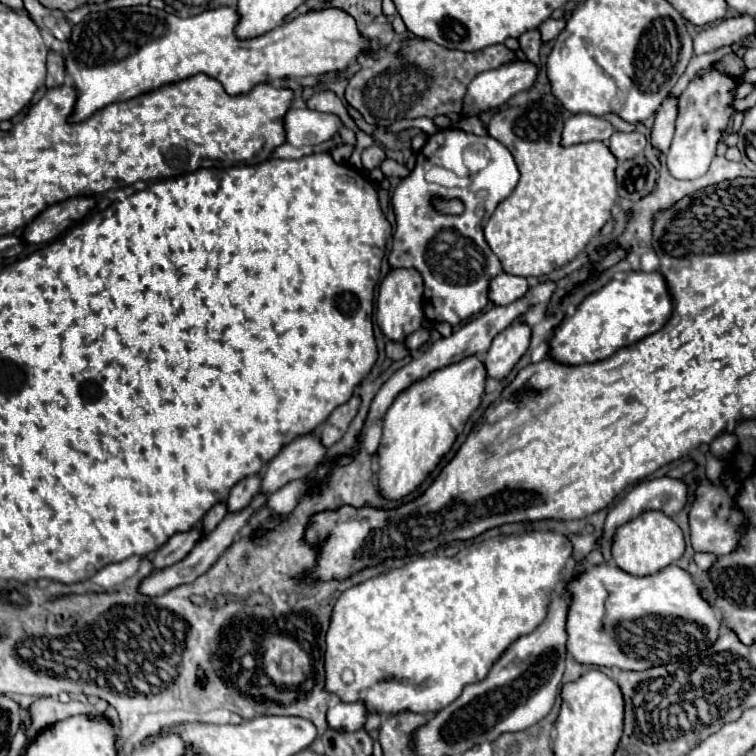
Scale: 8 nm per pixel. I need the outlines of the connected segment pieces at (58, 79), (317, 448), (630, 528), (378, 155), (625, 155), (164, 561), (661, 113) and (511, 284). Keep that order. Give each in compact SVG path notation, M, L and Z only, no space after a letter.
M50 50L48 54L48 76L46 76L46 88L62 86L66 82L66 68L64 68L64 58L58 56L56 52Z
M310 432L308 436L298 436L292 444L286 444L266 466L262 478L262 492L272 494L280 490L284 484L292 480L302 480L320 464L326 456L324 444L316 440L316 434Z
M660 510L642 512L640 516L636 516L636 520L630 520L626 524L622 524L614 532L612 558L618 564L618 568L622 568L624 572L634 574L634 576L654 574L662 568L666 568L668 564L676 562L682 554L684 554L682 530L678 528L678 524L672 518L668 518Z
M372 144L370 148L364 148L364 150L362 150L362 166L364 166L364 170L368 170L368 172L374 170L374 168L378 168L384 158L386 158L384 150L382 150L380 146L376 146L376 144Z
M616 132L608 142L608 148L616 156L616 160L628 160L640 154L644 146L646 146L646 138L640 132Z
M194 526L188 532L180 532L176 536L172 536L172 540L168 540L168 544L164 544L164 548L160 548L156 552L156 556L152 558L152 564L162 570L168 568L172 564L178 564L180 560L184 560L184 556L198 544L200 540L200 526Z
M668 96L656 112L656 120L652 128L652 142L664 154L668 152L672 136L674 136L676 112L678 112L678 96Z
M498 274L496 278L490 280L490 292L488 298L496 304L496 306L508 306L514 300L522 298L528 290L528 282L526 278L520 276L512 276L512 274Z

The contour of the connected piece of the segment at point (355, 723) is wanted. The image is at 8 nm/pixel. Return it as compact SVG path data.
M336 700L330 708L328 708L328 726L332 730L338 730L338 732L356 732L364 726L364 720L366 720L366 706L362 702L352 702L352 704L346 704L346 702L340 702Z

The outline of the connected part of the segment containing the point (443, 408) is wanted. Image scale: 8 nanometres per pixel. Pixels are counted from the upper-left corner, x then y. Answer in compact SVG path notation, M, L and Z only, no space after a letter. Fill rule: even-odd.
M466 356L456 364L448 364L424 380L410 384L396 396L384 416L378 486L386 498L398 500L416 490L424 478L438 466L440 458L452 448L456 436L464 430L468 416L478 408L484 394L488 374L478 356Z

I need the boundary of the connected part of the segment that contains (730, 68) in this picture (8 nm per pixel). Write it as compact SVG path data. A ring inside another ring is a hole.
M728 54L720 60L716 60L712 66L714 66L714 70L724 72L726 76L732 76L732 78L738 78L738 76L744 74L744 62L736 54Z

